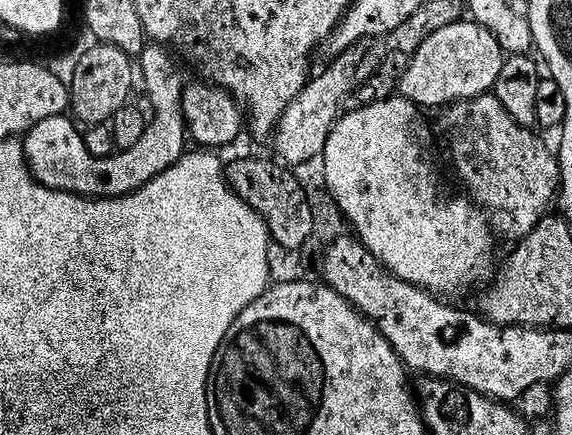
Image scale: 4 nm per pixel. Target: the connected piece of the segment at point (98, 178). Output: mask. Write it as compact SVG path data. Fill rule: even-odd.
M165 112L161 117L152 116L137 147L124 149L114 154L115 157L107 159L90 157L84 146L84 134L75 137L76 133L67 129L70 122L72 118L67 115L61 121L51 121L51 125L43 125L35 137L25 142L25 160L30 172L39 184L46 185L48 189L60 188L68 193L83 194L94 199L130 193L148 185L153 178L165 172L169 159L172 162L180 161L189 149L188 134L180 130L179 117L175 113ZM59 129L63 129L63 133L59 133Z

